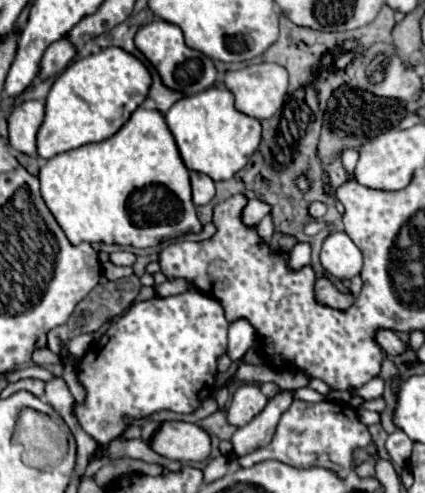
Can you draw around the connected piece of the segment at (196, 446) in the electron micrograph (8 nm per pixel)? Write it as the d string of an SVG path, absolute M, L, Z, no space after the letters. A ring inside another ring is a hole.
M164 422L150 448L164 458L180 462L204 462L212 450L208 432L190 422Z

